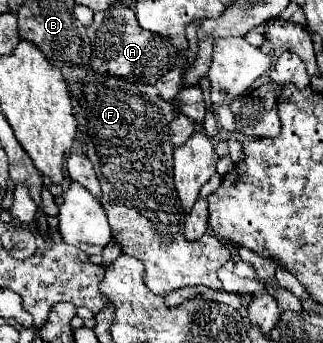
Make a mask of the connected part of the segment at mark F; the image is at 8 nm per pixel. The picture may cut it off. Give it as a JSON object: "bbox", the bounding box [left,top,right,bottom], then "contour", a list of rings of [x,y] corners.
{"bbox":[83,79,231,295],"contour":[[[97,79],[95,83],[87,83],[83,87],[85,107],[89,107],[87,115],[87,151],[85,155],[91,159],[97,179],[103,189],[101,205],[109,217],[109,227],[113,241],[121,247],[123,253],[137,257],[145,267],[145,285],[155,295],[169,295],[175,289],[187,285],[203,285],[213,291],[221,289],[221,281],[217,277],[217,269],[231,259],[231,251],[225,243],[221,243],[213,235],[203,235],[199,241],[189,243],[183,235],[183,217],[185,211],[181,201],[177,199],[177,191],[173,185],[173,147],[169,147],[169,121],[175,117],[169,101],[157,99],[157,89],[153,85],[129,83],[125,79]]]}

